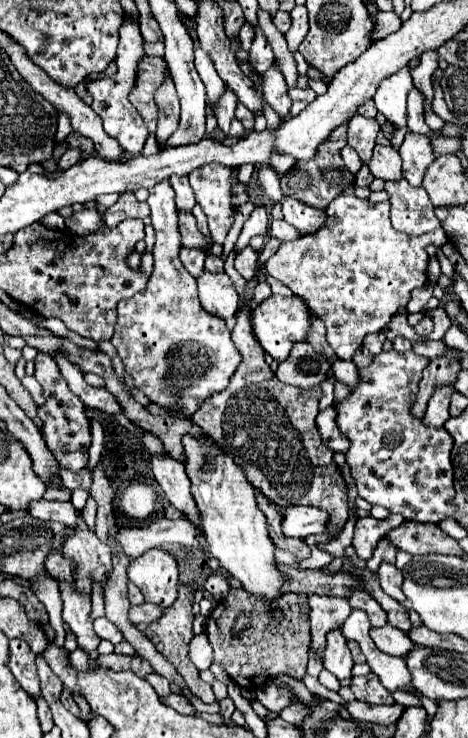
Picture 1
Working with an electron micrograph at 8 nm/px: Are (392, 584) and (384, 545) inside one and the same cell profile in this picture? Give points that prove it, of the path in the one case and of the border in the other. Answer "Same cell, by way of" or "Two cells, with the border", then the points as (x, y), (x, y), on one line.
Two cells, with the border (376, 573), (378, 571), (378, 568), (380, 567), (380, 564), (383, 561), (395, 564)

